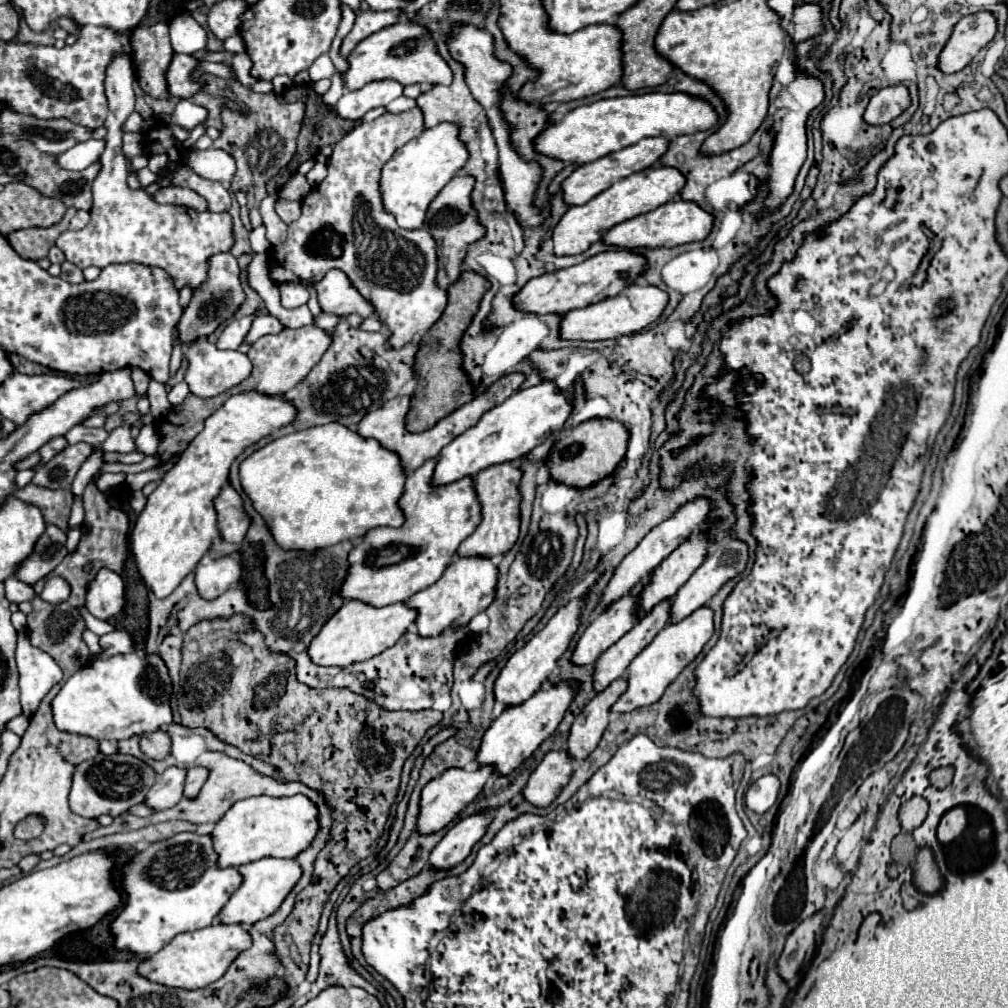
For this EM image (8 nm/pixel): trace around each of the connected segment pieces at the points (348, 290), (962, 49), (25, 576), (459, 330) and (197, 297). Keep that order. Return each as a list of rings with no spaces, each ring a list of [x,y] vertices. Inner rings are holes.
[[[339,270],[327,272],[327,276],[315,284],[321,312],[335,314],[339,318],[357,312],[361,318],[373,314],[373,306],[349,284],[347,276]]]
[[[977,12],[971,16],[963,16],[939,54],[937,68],[943,74],[955,74],[963,70],[973,56],[987,46],[997,32],[995,16],[991,12]]]
[[[47,526],[43,536],[35,542],[35,548],[29,558],[17,566],[15,578],[29,586],[35,586],[35,582],[49,576],[67,554],[65,542],[67,534],[63,530],[59,530],[57,526]]]
[[[471,270],[461,272],[459,280],[447,288],[447,308],[441,314],[441,318],[425,332],[425,336],[421,338],[421,346],[417,350],[413,370],[415,370],[419,382],[415,386],[415,392],[411,394],[411,408],[405,416],[405,428],[409,432],[429,430],[431,426],[437,424],[437,420],[445,418],[447,414],[451,414],[459,406],[467,404],[475,396],[475,390],[473,390],[467,374],[461,368],[463,354],[459,350],[459,340],[461,340],[467,324],[471,322],[473,314],[477,312],[479,300],[487,288],[489,288],[489,282]]]
[[[217,254],[209,260],[211,268],[209,268],[209,280],[193,292],[191,296],[191,304],[189,308],[183,312],[177,328],[179,328],[179,338],[183,342],[183,346],[189,346],[195,342],[195,338],[199,336],[209,336],[211,332],[215,332],[215,328],[229,320],[233,314],[237,314],[239,304],[243,302],[243,290],[241,290],[241,270],[237,266],[237,260],[231,254]]]

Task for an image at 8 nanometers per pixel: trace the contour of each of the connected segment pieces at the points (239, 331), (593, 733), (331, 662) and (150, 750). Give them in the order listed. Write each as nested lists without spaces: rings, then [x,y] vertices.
[[[239,316],[233,322],[229,322],[217,338],[217,348],[219,350],[237,350],[251,328],[251,322],[253,322],[251,316]]]
[[[625,678],[611,682],[601,694],[591,698],[589,704],[575,718],[567,744],[567,752],[573,760],[585,760],[597,748],[609,724],[609,708],[617,702],[625,688],[627,688]]]
[[[349,600],[345,602],[345,606],[337,610],[337,614],[333,614],[325,622],[325,626],[313,638],[313,642],[309,644],[309,658],[317,666],[349,666],[361,660],[369,660],[381,654],[383,650],[391,648],[405,634],[405,630],[415,622],[415,616],[417,612],[409,610],[401,602],[375,608],[357,600]]]
[[[165,730],[141,736],[141,752],[151,760],[163,760],[171,750],[171,740]]]

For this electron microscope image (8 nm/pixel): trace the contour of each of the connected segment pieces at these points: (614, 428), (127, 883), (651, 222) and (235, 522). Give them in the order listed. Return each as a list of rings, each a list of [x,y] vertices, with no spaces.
[[[609,418],[587,420],[575,428],[571,428],[565,438],[561,438],[553,444],[553,448],[549,452],[549,458],[551,458],[549,476],[555,482],[567,484],[573,488],[591,486],[617,470],[619,462],[625,456],[627,440],[629,440],[629,432],[617,420],[609,420]]]
[[[183,832],[151,844],[137,852],[119,874],[127,900],[109,930],[117,950],[133,952],[139,958],[153,956],[181,932],[211,926],[213,918],[243,880],[235,868],[217,868],[211,836],[199,836],[193,832]]]
[[[671,200],[671,202],[659,206],[657,210],[649,212],[649,214],[641,214],[637,218],[631,218],[627,222],[621,222],[621,224],[613,226],[603,236],[603,242],[607,246],[617,246],[617,248],[627,248],[627,250],[659,248],[659,246],[671,248],[671,246],[679,246],[679,244],[705,240],[711,226],[713,226],[713,216],[709,212],[705,212],[703,208],[699,208],[695,202]]]
[[[225,484],[213,500],[213,506],[217,512],[217,528],[221,538],[227,542],[241,542],[249,530],[249,518],[243,512],[241,496]]]

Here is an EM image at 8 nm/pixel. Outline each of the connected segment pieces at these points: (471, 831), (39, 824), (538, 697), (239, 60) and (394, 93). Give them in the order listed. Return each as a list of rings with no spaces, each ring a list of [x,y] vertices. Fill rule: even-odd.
[[[479,812],[457,822],[433,848],[429,866],[433,866],[433,870],[451,870],[461,864],[471,854],[471,848],[485,834],[485,826],[489,824],[489,820],[489,812]]]
[[[29,816],[23,820],[23,840],[31,840],[37,838],[43,830],[43,818],[39,816]]]
[[[559,684],[557,688],[551,690],[539,690],[521,706],[505,708],[503,714],[485,732],[481,746],[477,750],[477,762],[481,766],[493,766],[493,772],[497,776],[511,774],[515,768],[521,766],[523,760],[527,760],[539,748],[539,744],[545,738],[549,738],[557,730],[565,710],[573,700],[573,694],[575,694],[573,684]]]
[[[247,52],[235,54],[235,56],[231,58],[231,68],[233,68],[237,80],[239,80],[243,86],[249,86],[249,84],[255,82],[255,78],[249,74],[249,70],[251,70],[251,60],[249,60]]]
[[[395,80],[371,82],[355,92],[345,90],[335,106],[335,112],[345,120],[359,120],[365,112],[379,106],[387,106],[391,100],[395,100],[401,94],[403,94],[403,86]]]

